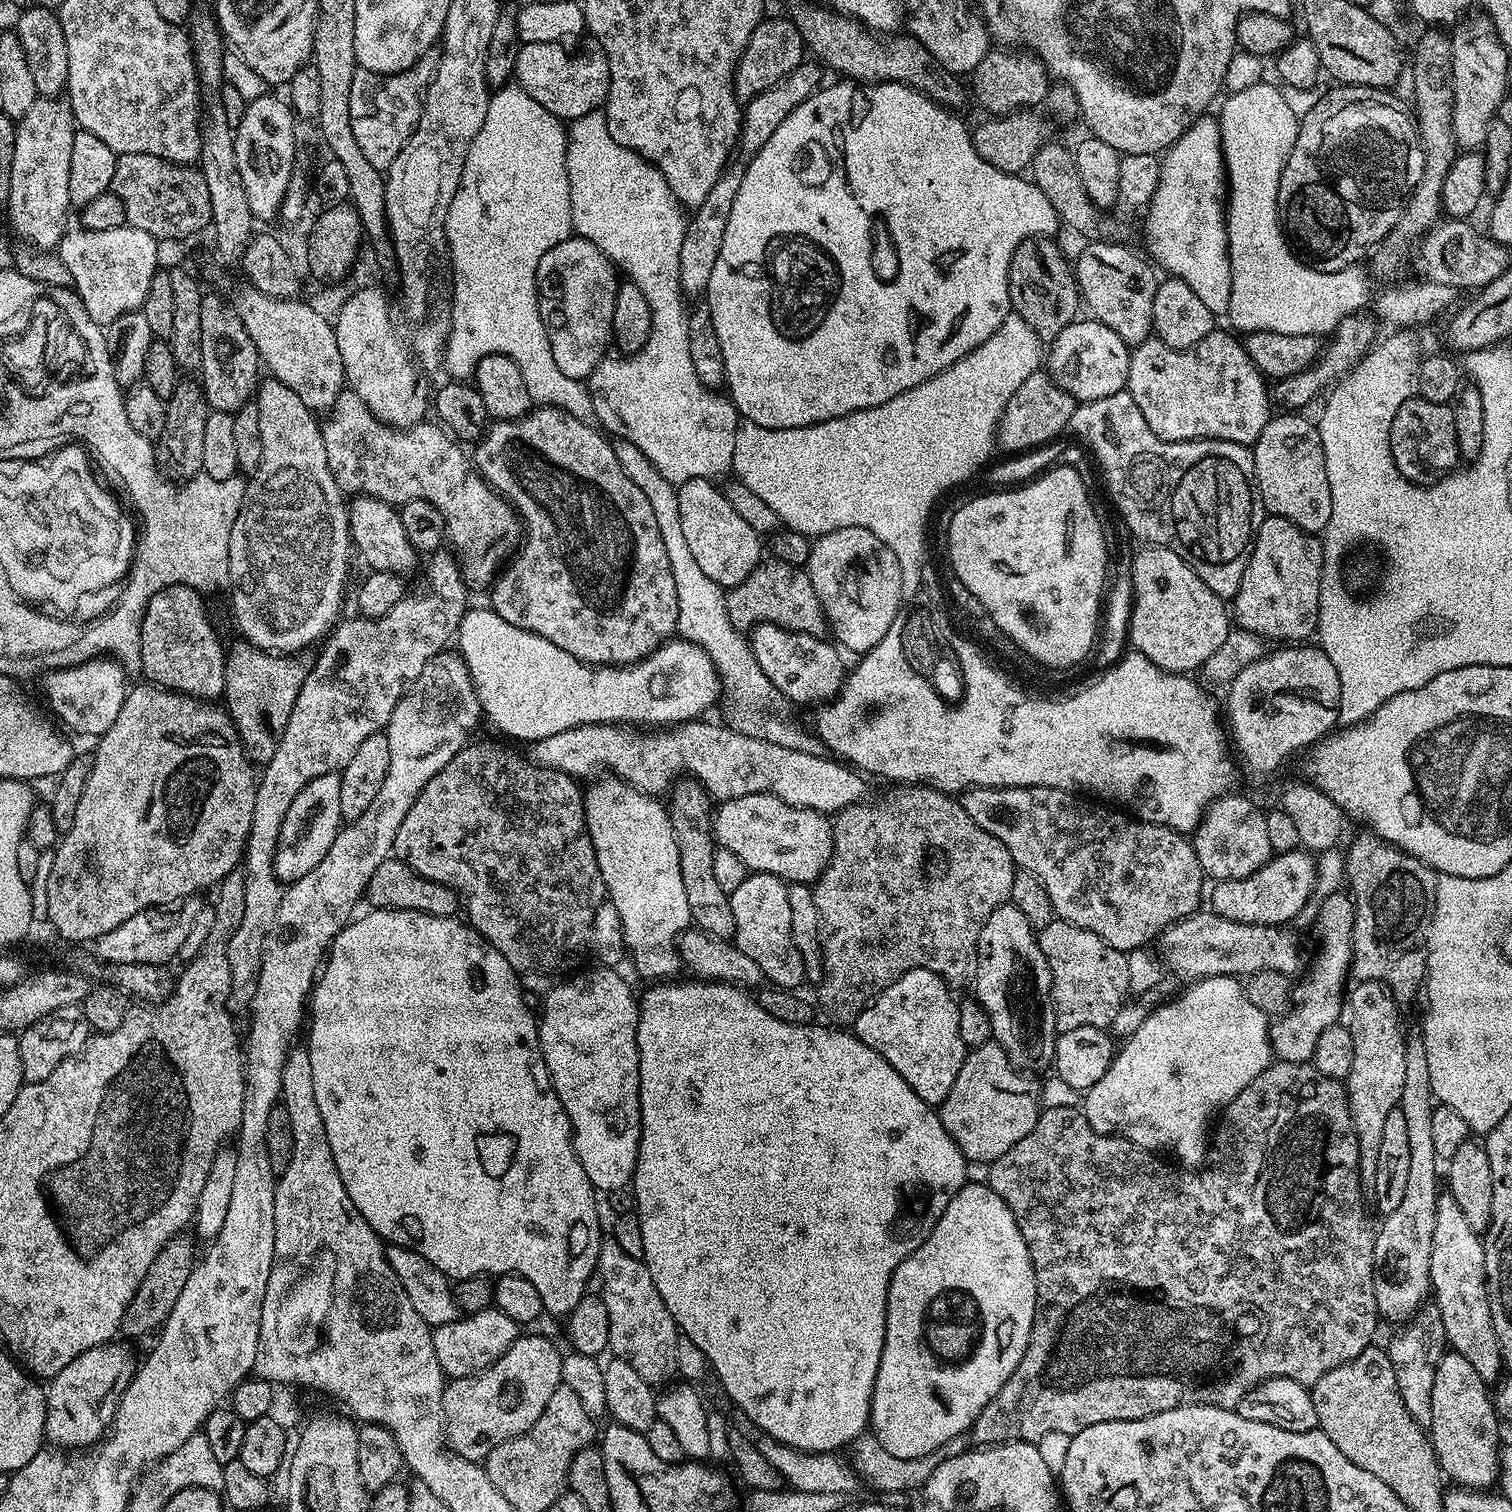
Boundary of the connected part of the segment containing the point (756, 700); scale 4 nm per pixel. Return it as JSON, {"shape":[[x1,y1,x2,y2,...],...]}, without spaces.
{"shape":[[616,438,611,441,611,446,622,466,622,470,626,470,626,478,630,478,630,482,634,482,638,486,638,490,642,490,642,494,646,494,646,498,650,498,654,518,658,521,658,534,662,534,662,544,666,546,666,556,670,558,670,574,674,574,674,586,678,586,677,633,683,639,702,646,702,650,706,650,706,654,710,654,710,662,714,662,716,673,720,676,723,699,725,701,728,699,729,710,740,719,740,724,738,723,739,731,745,732,747,736,758,736,787,748,807,749,809,747,807,738,794,725,787,724,786,721,779,720,776,716,767,716,764,713,778,699,776,687,772,685,770,678,766,678,766,674,762,674,749,641,745,637,744,640,740,637,743,636,741,629,735,628,730,622,730,614,726,610,725,589,720,588,718,582,706,578,706,573,698,566,694,554,690,554,690,545,686,543,686,537,684,537,682,531,682,518,678,514,677,485,671,484,666,478,662,478,662,474,658,474,658,470,654,470,654,464,646,458,646,454,642,454,642,450,638,450,638,446,634,446,634,442,626,442]]}

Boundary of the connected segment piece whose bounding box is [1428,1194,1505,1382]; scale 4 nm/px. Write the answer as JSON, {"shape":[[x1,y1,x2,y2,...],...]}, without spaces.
{"shape":[[1440,1194,1437,1198,1428,1283,1434,1293,1434,1306,1440,1311,1447,1347,1462,1354,1462,1358,1474,1366,1478,1378,1486,1382,1498,1379,1505,1367,1498,1334,1494,1334,1494,1318,1490,1314,1484,1241,1481,1233,1470,1230,1470,1222,1466,1222,1458,1202,1447,1194]]}

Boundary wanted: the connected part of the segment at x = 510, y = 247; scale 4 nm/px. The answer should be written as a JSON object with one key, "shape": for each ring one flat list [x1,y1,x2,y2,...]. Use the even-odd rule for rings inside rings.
{"shape":[[509,82,503,88,495,89,488,97,488,109,486,118,482,122,482,130,474,134,474,142,470,142,470,150,466,154,466,162,462,170,462,178,458,190,454,194,454,202,450,202,450,210,446,214,446,238,448,239,448,255,452,269,452,321,448,331,448,342,444,346,442,368,449,372,451,379,456,382,464,382,475,373,478,362,487,356,508,356,522,370,522,378,526,382,526,390,530,390,530,398,540,406,549,408,561,408,574,418,591,421,592,399,587,387,581,381,574,378,566,378,562,370,558,370,558,362,554,362,554,353,550,351,550,338,546,334,546,326,540,317,540,298,536,295,536,271,538,262,546,250,558,246,558,242,567,240,573,235,572,215,570,214,570,182,566,170,566,150,568,149,568,133,565,121,559,120,546,106,534,102,526,90,522,90,519,84]]}

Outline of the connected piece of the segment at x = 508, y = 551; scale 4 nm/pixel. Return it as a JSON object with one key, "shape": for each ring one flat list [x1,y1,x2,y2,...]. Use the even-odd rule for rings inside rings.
{"shape":[[351,390,338,394,326,419,322,424,326,462,330,462,330,474,334,474,340,489,348,494,374,496,393,506,408,500,430,502,444,516,446,540,449,545,452,543,451,551,460,561,460,573,465,584,472,590,487,589,495,581,505,561,517,551,522,540,522,521,516,509,476,471,469,453,467,456,460,449,463,447,439,423,421,422,413,428,392,428,384,424,369,410,366,402,362,402,362,398]]}

